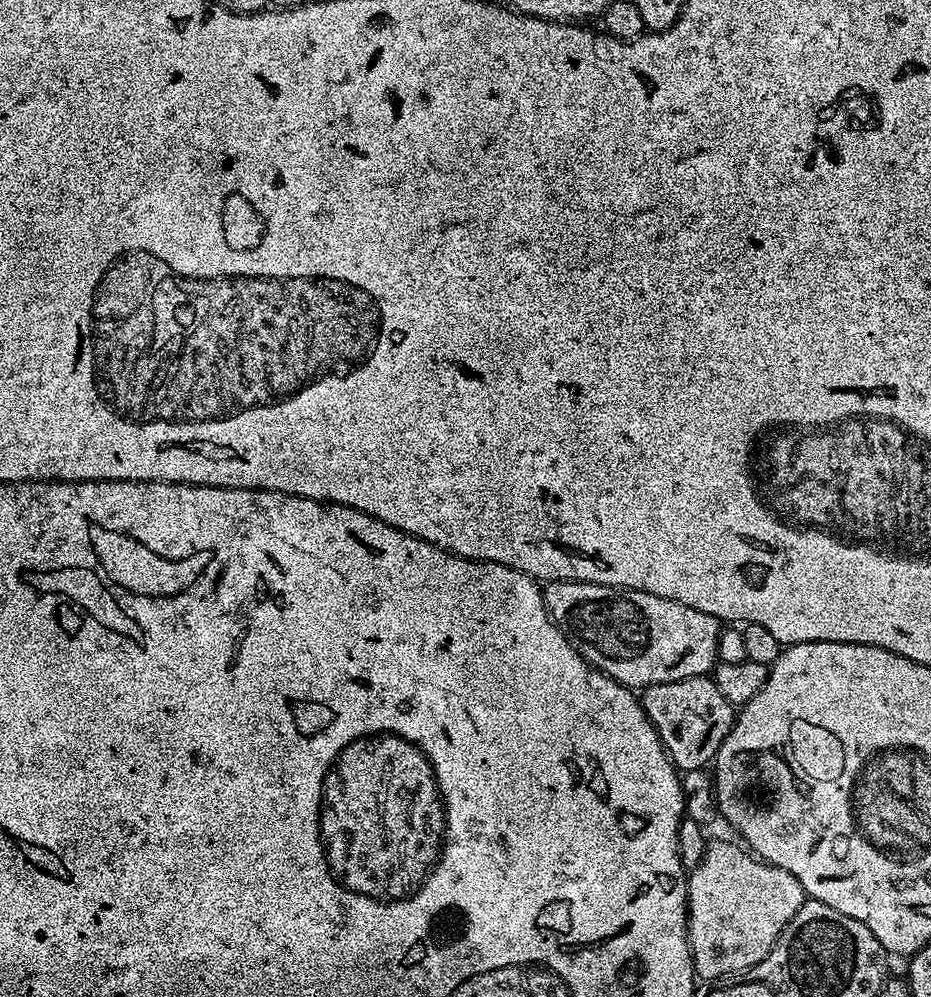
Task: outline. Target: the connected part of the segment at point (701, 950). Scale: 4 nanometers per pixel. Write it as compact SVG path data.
M709 843L700 864L687 873L688 944L701 981L755 969L806 899L794 874L764 863L736 844Z

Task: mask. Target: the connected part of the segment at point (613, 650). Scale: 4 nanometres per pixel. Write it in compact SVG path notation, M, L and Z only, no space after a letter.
M553 580L543 585L542 591L548 615L567 636L578 655L608 679L630 689L643 690L662 682L707 676L718 663L722 621L710 614L702 614L702 610L694 610L690 606L682 606L682 602L658 598L654 594L629 592L605 584L587 584L581 580Z

